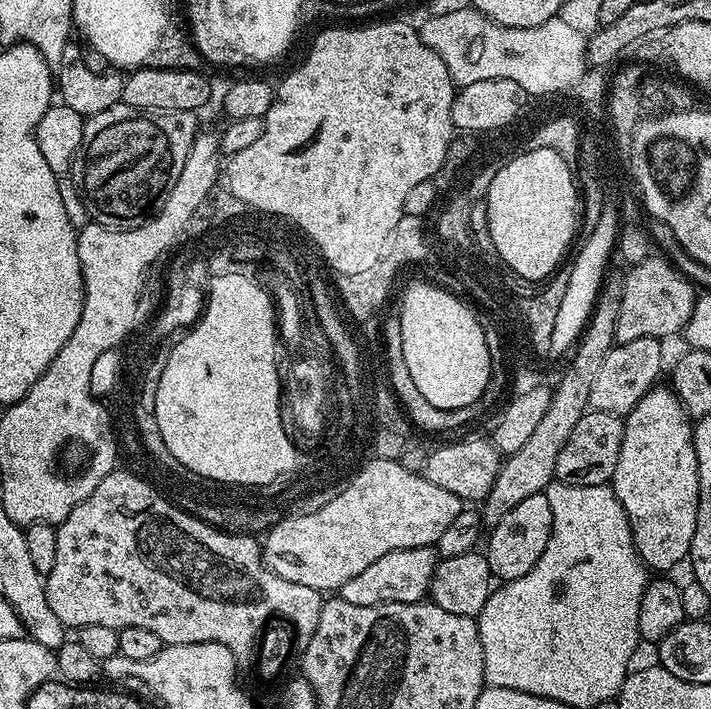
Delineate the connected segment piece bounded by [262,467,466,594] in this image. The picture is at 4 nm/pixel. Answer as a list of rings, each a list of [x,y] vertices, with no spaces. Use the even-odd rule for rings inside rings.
[[[369,467],[368,471],[372,474],[361,475],[352,484],[352,488],[348,488],[349,492],[340,496],[335,504],[329,504],[323,512],[303,519],[286,518],[267,529],[262,540],[262,559],[267,568],[274,570],[278,578],[286,578],[286,582],[298,582],[321,594],[332,594],[350,582],[350,578],[358,578],[366,566],[378,562],[382,554],[436,545],[450,522],[454,522],[454,518],[465,511],[465,501],[450,494],[450,490],[442,490],[442,486],[434,486],[434,482],[427,480],[421,473],[401,467],[378,471]]]

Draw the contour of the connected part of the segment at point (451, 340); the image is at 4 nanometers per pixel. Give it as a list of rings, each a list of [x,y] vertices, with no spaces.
[[[413,288],[408,292],[406,322],[401,326],[402,354],[406,358],[406,370],[410,370],[410,378],[414,378],[418,394],[422,394],[422,398],[426,398],[430,406],[438,406],[442,410],[465,408],[487,390],[489,382],[494,378],[491,355],[482,342],[480,328],[474,327],[474,322],[463,310],[453,308],[427,288]]]

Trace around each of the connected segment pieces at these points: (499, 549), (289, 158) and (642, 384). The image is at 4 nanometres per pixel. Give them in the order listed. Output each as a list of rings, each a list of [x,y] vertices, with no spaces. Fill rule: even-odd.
[[[539,492],[518,502],[518,506],[514,506],[502,522],[491,525],[489,532],[492,533],[486,536],[486,555],[493,577],[497,581],[507,582],[530,574],[530,570],[534,570],[534,562],[538,562],[546,550],[546,542],[550,542],[553,522],[554,514],[550,510],[548,497],[544,492]]]
[[[380,18],[375,22],[364,22],[359,26],[350,26],[354,28],[328,28],[325,32],[320,32],[316,36],[316,41],[312,44],[312,49],[308,52],[308,57],[285,78],[284,81],[279,85],[278,83],[274,88],[274,95],[272,98],[272,105],[267,114],[263,116],[264,118],[264,129],[262,134],[258,134],[258,139],[251,146],[246,146],[246,150],[238,150],[237,152],[231,153],[229,162],[226,164],[226,180],[228,176],[228,184],[226,184],[227,191],[232,192],[238,198],[242,200],[245,206],[249,209],[254,208],[257,213],[259,212],[269,212],[272,215],[282,215],[283,212],[288,212],[286,218],[292,219],[294,222],[298,223],[307,229],[307,231],[312,232],[312,236],[317,237],[322,245],[326,246],[326,251],[328,253],[328,259],[332,260],[332,264],[336,264],[333,269],[333,273],[336,274],[355,274],[361,272],[361,270],[368,270],[370,266],[373,265],[375,261],[380,259],[383,254],[384,248],[387,246],[387,238],[389,237],[390,230],[394,229],[397,225],[400,217],[404,215],[404,207],[406,206],[406,198],[410,194],[410,190],[414,190],[414,186],[418,186],[418,182],[425,182],[428,178],[434,175],[441,167],[444,165],[444,160],[448,158],[447,147],[451,144],[451,138],[454,133],[452,126],[452,107],[454,106],[454,98],[456,97],[458,88],[457,85],[453,84],[450,78],[450,70],[446,70],[446,62],[442,62],[442,58],[430,50],[430,46],[426,46],[426,42],[422,42],[419,31],[415,27],[411,28],[404,20],[386,20],[388,18]]]
[[[643,336],[642,338],[634,338],[634,342],[626,342],[625,344],[616,344],[606,354],[603,359],[603,365],[599,369],[598,375],[595,377],[594,383],[591,385],[590,398],[588,407],[593,412],[605,412],[606,414],[614,414],[618,417],[627,416],[630,410],[634,410],[634,406],[638,406],[638,402],[642,402],[642,398],[651,388],[657,387],[660,376],[660,367],[664,364],[664,352],[660,349],[661,341],[655,336]]]

